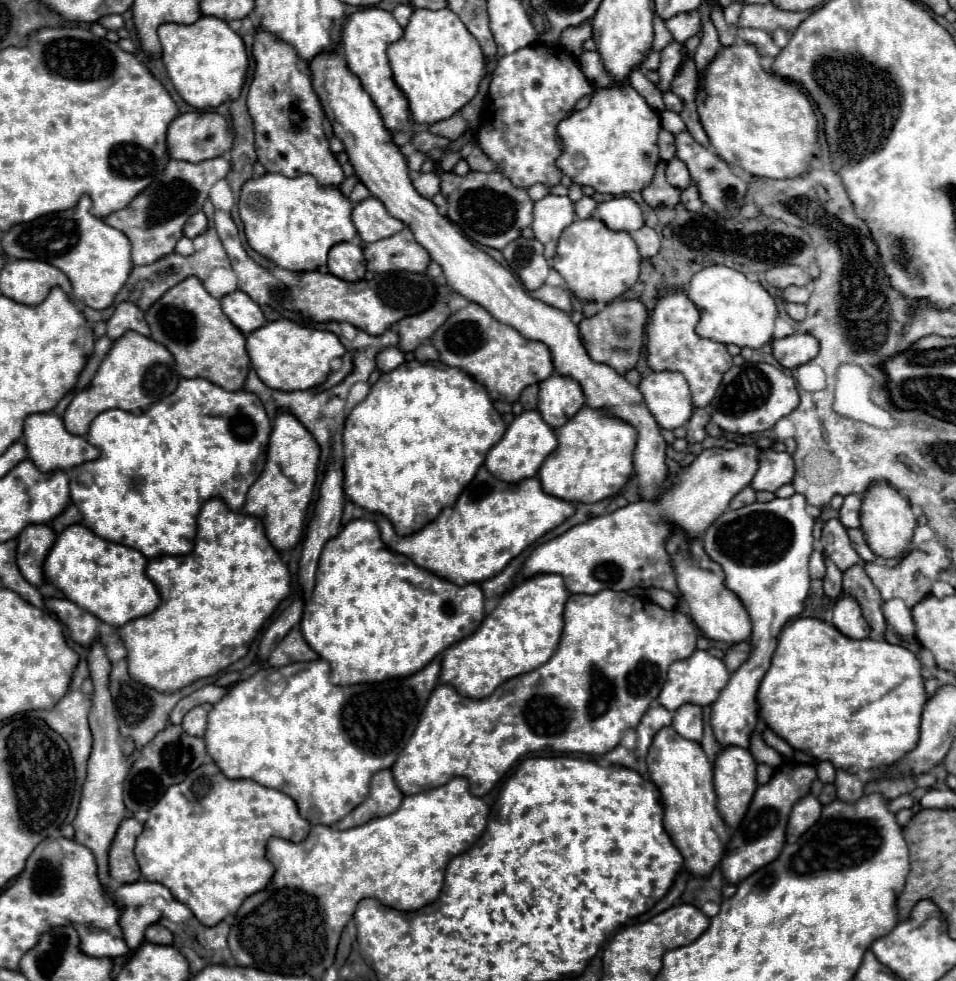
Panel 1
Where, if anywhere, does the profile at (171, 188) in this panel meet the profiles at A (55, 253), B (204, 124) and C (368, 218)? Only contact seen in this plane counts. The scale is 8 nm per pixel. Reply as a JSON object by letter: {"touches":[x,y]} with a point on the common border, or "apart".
{"A":{"touches":[126,237]},"B":{"touches":[195,162]},"C":"apart"}

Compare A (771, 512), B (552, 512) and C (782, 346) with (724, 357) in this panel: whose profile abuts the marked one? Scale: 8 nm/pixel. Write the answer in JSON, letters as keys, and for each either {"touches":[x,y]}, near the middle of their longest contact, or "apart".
{"A":"apart","B":"apart","C":"apart"}

